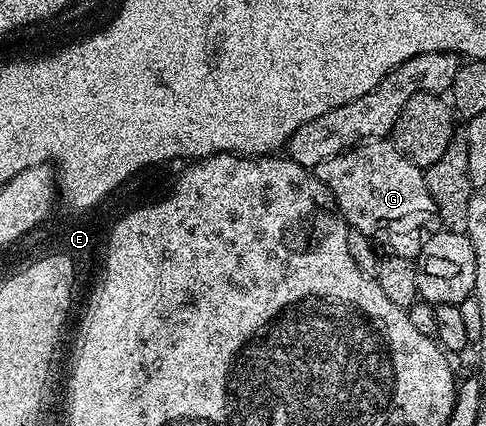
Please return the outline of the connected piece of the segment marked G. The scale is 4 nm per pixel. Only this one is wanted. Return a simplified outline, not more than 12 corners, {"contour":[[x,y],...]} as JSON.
{"contour":[[364,141],[313,172],[348,227],[414,259],[440,229],[424,167]]}

